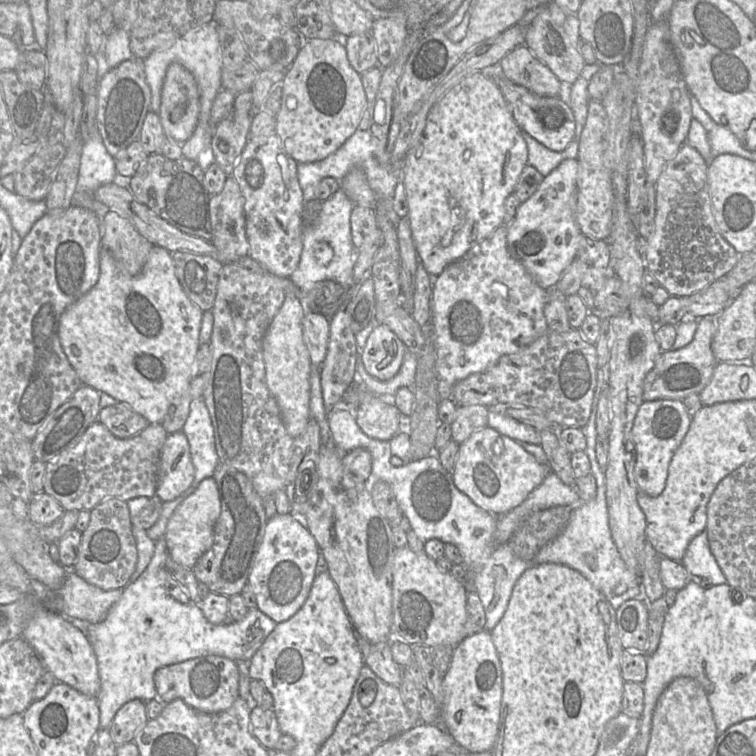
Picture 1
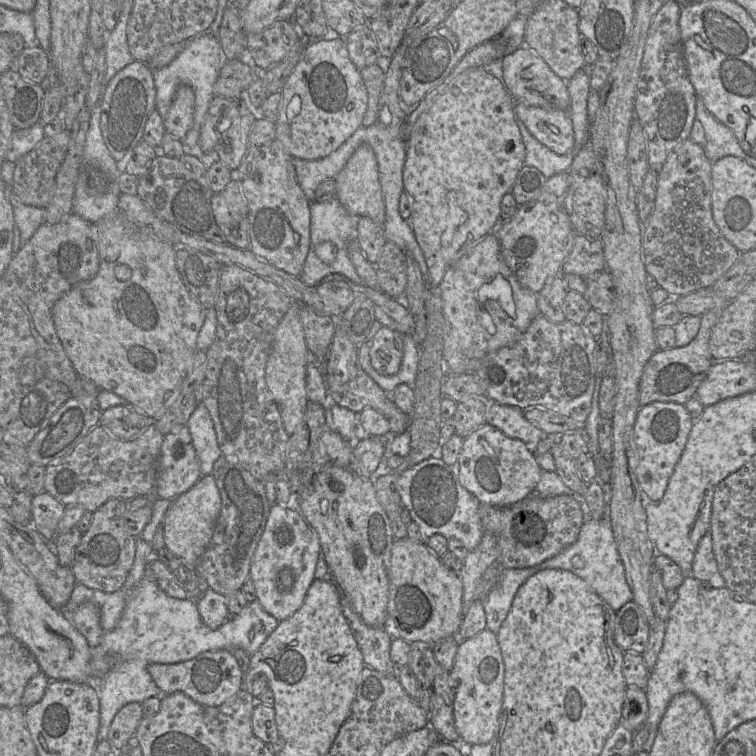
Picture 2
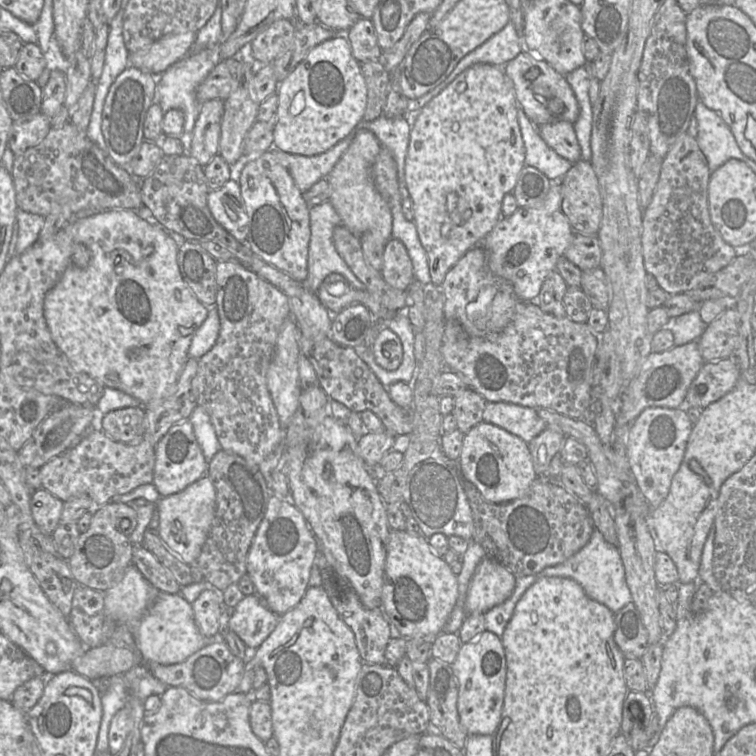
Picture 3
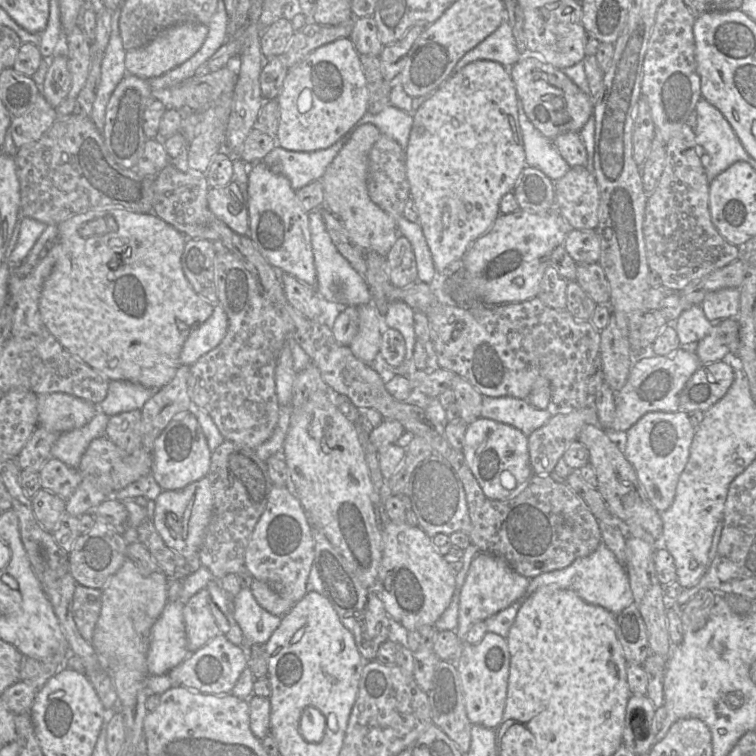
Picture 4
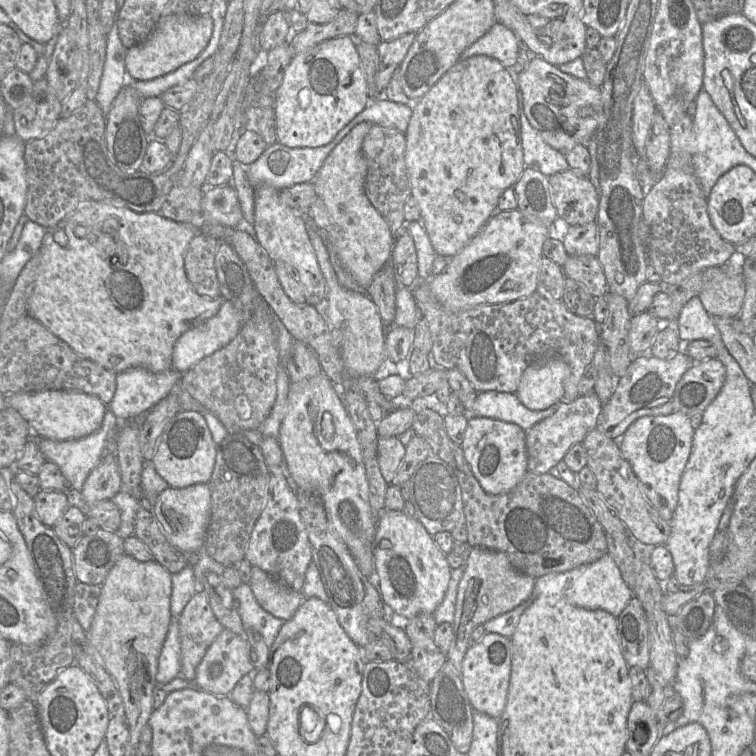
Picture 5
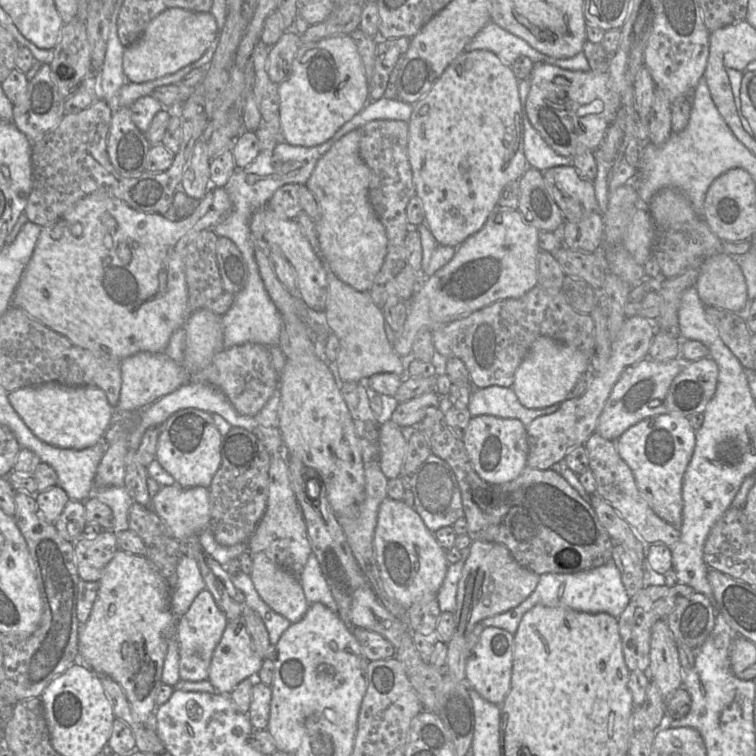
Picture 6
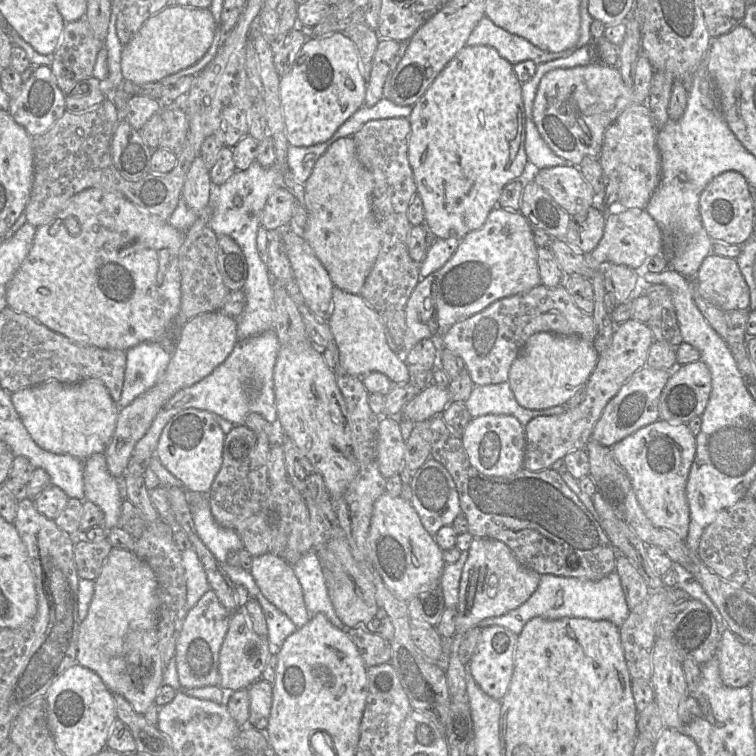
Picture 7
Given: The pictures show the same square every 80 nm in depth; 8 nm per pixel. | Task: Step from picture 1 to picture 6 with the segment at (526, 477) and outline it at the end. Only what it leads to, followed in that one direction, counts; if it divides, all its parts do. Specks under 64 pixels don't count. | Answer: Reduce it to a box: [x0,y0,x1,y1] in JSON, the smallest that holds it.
[463,415,527,483]

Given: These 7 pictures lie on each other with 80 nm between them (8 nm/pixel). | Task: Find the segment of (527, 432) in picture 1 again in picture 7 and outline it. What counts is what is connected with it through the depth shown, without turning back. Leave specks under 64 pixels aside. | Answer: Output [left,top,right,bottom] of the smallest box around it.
[465,381,566,427]

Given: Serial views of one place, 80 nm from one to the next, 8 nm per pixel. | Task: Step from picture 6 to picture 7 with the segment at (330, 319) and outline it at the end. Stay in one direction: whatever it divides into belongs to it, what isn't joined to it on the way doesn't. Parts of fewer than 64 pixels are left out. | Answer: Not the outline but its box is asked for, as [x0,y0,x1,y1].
[327,286,409,384]

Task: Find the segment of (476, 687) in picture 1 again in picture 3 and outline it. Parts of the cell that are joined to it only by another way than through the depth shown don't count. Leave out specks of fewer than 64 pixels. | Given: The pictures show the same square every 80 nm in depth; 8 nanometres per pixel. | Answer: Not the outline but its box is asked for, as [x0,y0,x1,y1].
[451,630,507,735]

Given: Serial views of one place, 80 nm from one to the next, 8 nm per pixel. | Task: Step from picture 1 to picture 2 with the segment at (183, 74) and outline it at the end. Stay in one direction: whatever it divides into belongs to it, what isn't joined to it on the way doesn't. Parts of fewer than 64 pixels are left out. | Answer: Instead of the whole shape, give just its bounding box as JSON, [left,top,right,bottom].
[163,84,195,140]

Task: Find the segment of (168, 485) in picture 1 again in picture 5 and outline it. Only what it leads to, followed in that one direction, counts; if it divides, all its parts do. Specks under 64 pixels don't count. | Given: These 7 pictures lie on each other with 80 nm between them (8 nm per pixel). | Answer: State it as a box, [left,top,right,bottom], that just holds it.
[152,411,217,488]

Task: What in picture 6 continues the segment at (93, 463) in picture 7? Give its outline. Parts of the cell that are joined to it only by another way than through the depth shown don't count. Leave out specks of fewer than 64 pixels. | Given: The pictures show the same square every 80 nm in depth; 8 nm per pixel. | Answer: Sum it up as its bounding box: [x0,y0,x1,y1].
[92,486,134,532]

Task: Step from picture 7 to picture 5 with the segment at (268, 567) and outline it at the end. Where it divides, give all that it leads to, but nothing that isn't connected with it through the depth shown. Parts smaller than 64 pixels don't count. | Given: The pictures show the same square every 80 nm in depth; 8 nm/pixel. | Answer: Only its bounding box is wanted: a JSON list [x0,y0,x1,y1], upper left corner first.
[249,566,305,620]

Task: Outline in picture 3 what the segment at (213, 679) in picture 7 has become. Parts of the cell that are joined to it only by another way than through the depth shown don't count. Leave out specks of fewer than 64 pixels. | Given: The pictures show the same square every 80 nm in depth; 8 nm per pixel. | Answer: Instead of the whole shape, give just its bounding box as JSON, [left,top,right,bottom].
[191,589,226,638]

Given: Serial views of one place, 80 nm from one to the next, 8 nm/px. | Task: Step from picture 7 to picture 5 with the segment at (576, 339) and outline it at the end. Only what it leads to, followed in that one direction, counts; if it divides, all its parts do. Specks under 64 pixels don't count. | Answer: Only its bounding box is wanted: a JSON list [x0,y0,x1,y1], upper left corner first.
[517,357,570,410]

